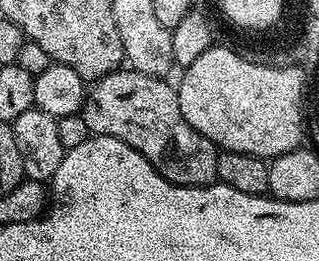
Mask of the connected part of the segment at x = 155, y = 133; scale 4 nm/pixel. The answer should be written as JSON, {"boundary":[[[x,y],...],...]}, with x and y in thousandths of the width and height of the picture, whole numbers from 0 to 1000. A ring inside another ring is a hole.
{"boundary":[[[408,257],[332,280],[282,330],[257,437],[288,517],[351,525],[404,548],[508,670],[549,709],[668,709],[680,693],[690,575],[643,517],[592,487],[567,441],[567,395],[533,307],[455,287]]]}

